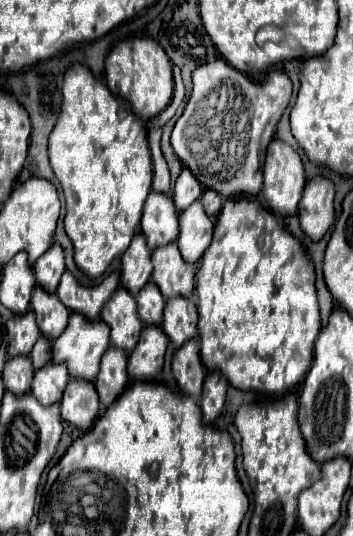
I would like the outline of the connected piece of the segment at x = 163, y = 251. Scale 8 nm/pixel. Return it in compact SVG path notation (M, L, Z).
M176 242L154 248L152 262L154 262L152 282L158 284L160 292L166 298L170 298L170 296L192 296L194 272L198 266L190 264L182 258Z

